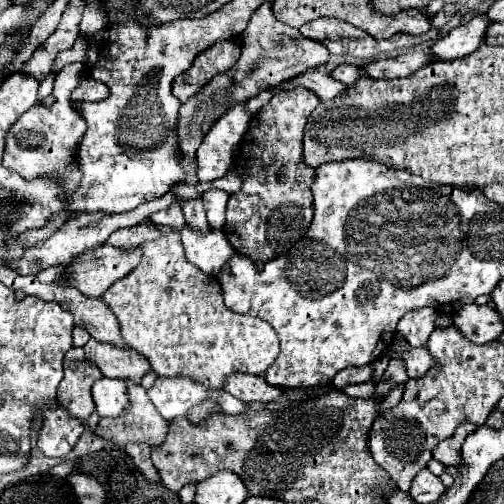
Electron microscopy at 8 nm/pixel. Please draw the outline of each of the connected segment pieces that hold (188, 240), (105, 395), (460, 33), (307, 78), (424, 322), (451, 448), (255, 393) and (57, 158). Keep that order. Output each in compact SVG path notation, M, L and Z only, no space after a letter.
M184 228L182 244L186 248L188 260L210 276L218 276L234 256L234 248L220 230L212 230L206 236L198 236L190 228Z
M100 378L92 386L92 398L100 416L120 416L128 406L126 384L118 378Z
M476 16L468 24L462 24L450 30L444 38L440 38L432 48L430 54L434 60L458 60L462 56L472 54L482 44L482 32L486 32L486 24L490 20L486 16Z
M310 70L310 72L298 74L292 80L286 80L282 84L278 84L276 88L286 92L286 90L292 90L292 88L298 88L298 86L304 86L304 88L316 92L322 100L330 100L330 98L338 96L346 88L342 82L334 80L330 74L320 72L320 70Z
M418 308L402 316L398 322L398 332L410 342L410 344L422 344L428 340L430 332L436 328L434 320L438 318L434 308Z
M462 422L448 440L440 442L434 448L434 452L432 452L434 460L438 460L438 462L442 462L444 466L450 466L450 468L462 466L462 444L464 444L466 436L472 434L476 428L478 426L472 424L472 422Z
M234 372L226 376L222 388L242 402L272 402L282 394L280 388L266 384L262 376L244 372Z
M62 88L62 94L54 94L56 102L52 106L34 106L30 108L26 114L20 116L20 120L14 124L14 128L10 128L10 132L6 134L6 152L4 152L4 162L2 166L18 172L22 178L28 176L54 176L58 180L62 180L64 190L72 192L78 188L80 184L80 164L78 164L78 144L82 142L84 134L86 134L86 120L80 116L80 112L76 112L70 106L70 88Z

